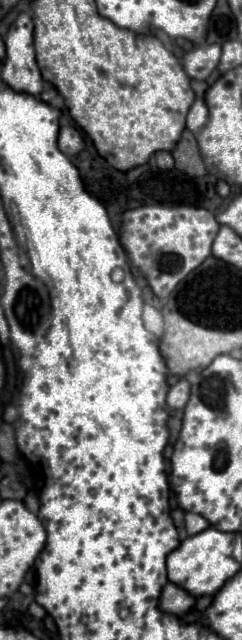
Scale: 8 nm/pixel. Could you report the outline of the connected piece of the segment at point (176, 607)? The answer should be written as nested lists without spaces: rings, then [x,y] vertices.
[[[168,582],[168,584],[162,588],[162,592],[160,592],[160,610],[162,610],[162,612],[180,616],[180,614],[184,614],[186,610],[190,610],[192,606],[194,606],[194,598],[192,598],[186,590],[174,586],[172,582]]]

